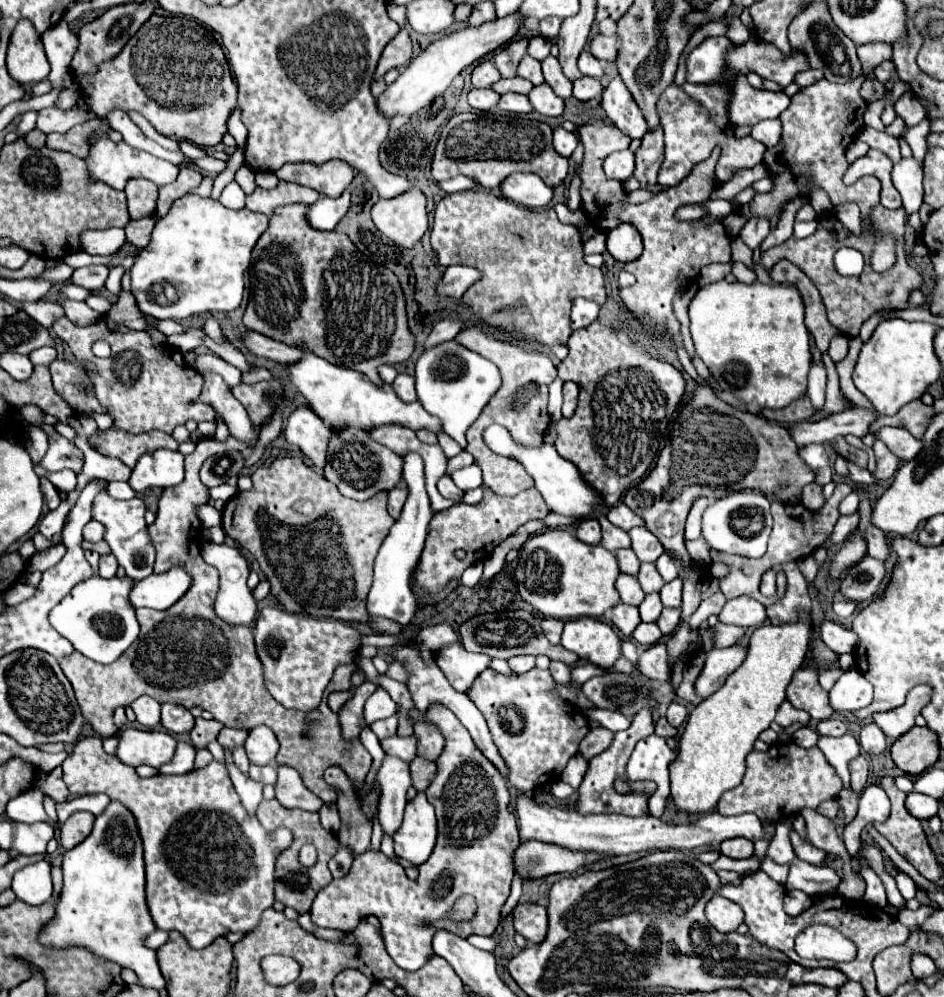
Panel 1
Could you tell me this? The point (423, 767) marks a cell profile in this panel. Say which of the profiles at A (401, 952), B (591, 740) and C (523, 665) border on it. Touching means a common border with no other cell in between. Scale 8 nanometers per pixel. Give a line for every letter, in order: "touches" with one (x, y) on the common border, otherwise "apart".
A: touches (434, 776)
B: apart
C: apart

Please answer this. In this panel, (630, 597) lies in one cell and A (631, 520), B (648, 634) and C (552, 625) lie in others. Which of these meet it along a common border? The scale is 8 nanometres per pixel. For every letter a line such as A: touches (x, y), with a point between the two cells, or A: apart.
A: apart
B: apart
C: apart

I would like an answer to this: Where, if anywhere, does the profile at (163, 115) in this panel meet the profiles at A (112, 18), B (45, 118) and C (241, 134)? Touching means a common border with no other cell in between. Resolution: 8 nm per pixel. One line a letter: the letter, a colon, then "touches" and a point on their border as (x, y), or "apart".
A: touches (113, 56)
B: touches (87, 110)
C: touches (228, 118)

